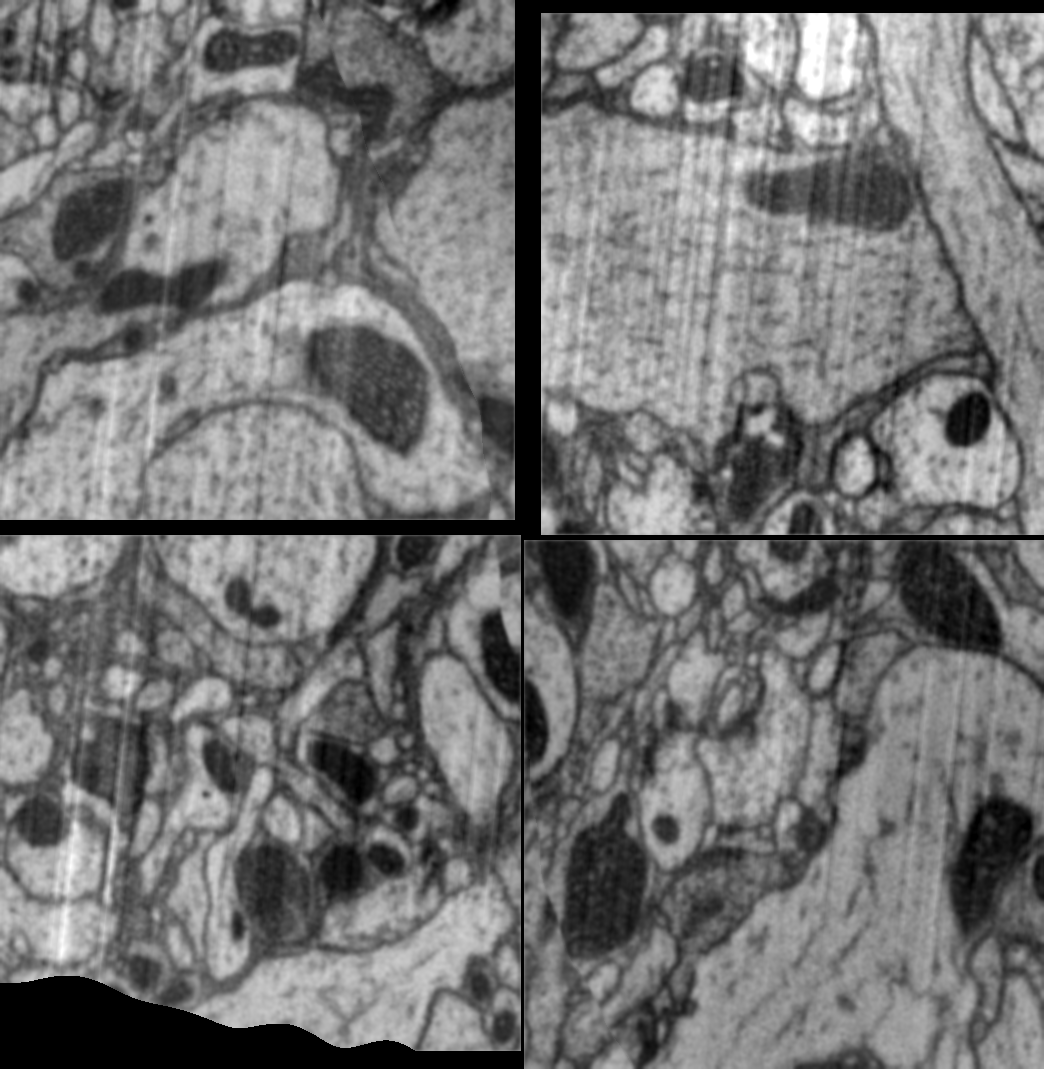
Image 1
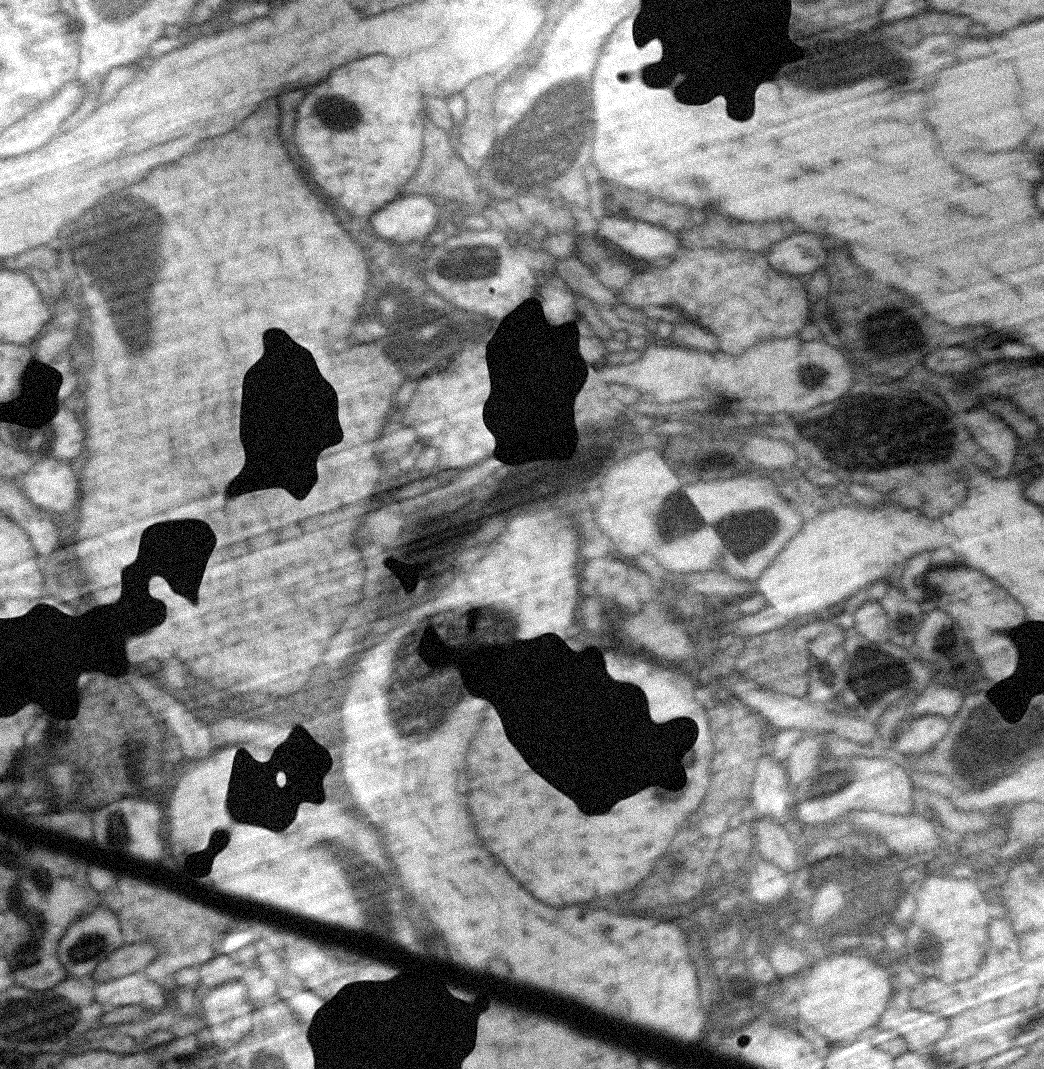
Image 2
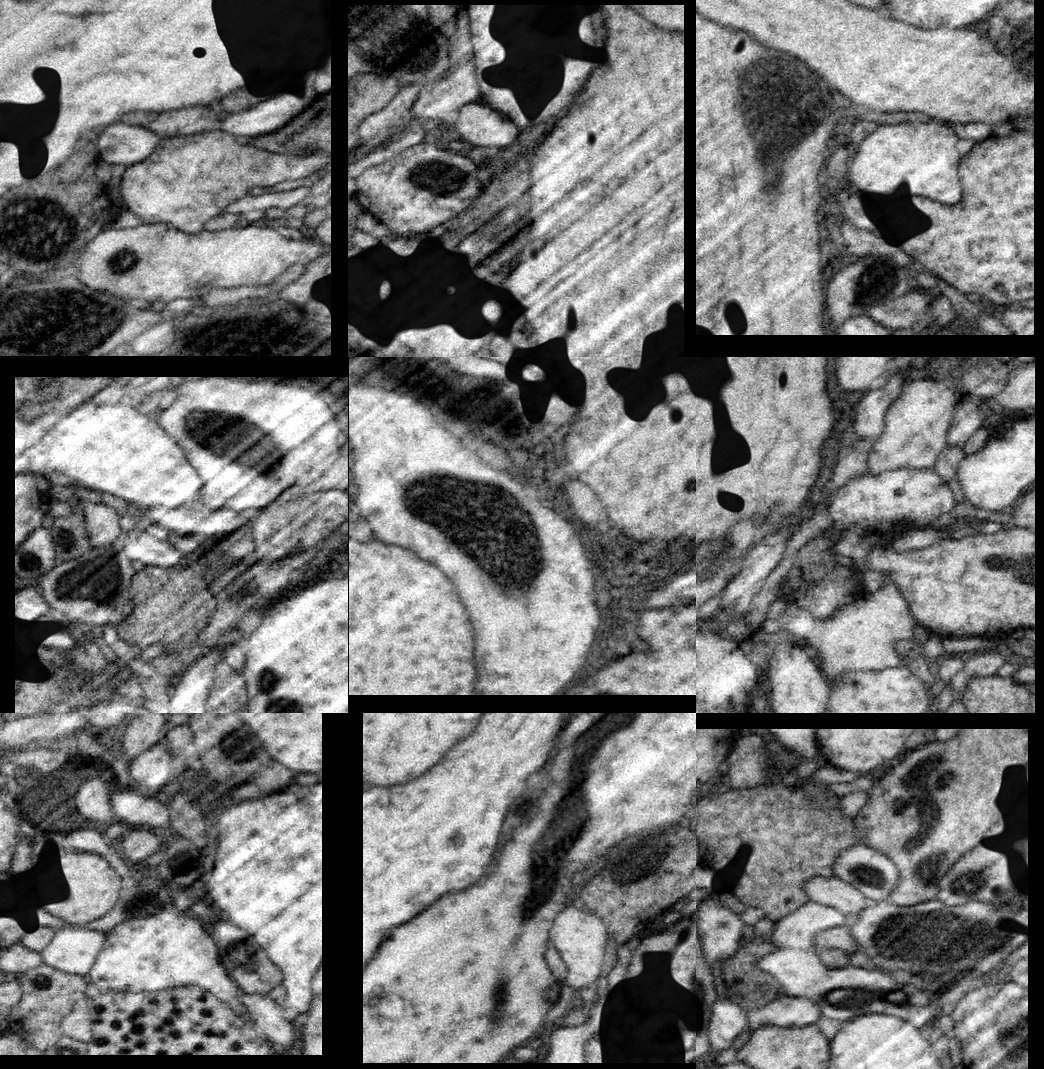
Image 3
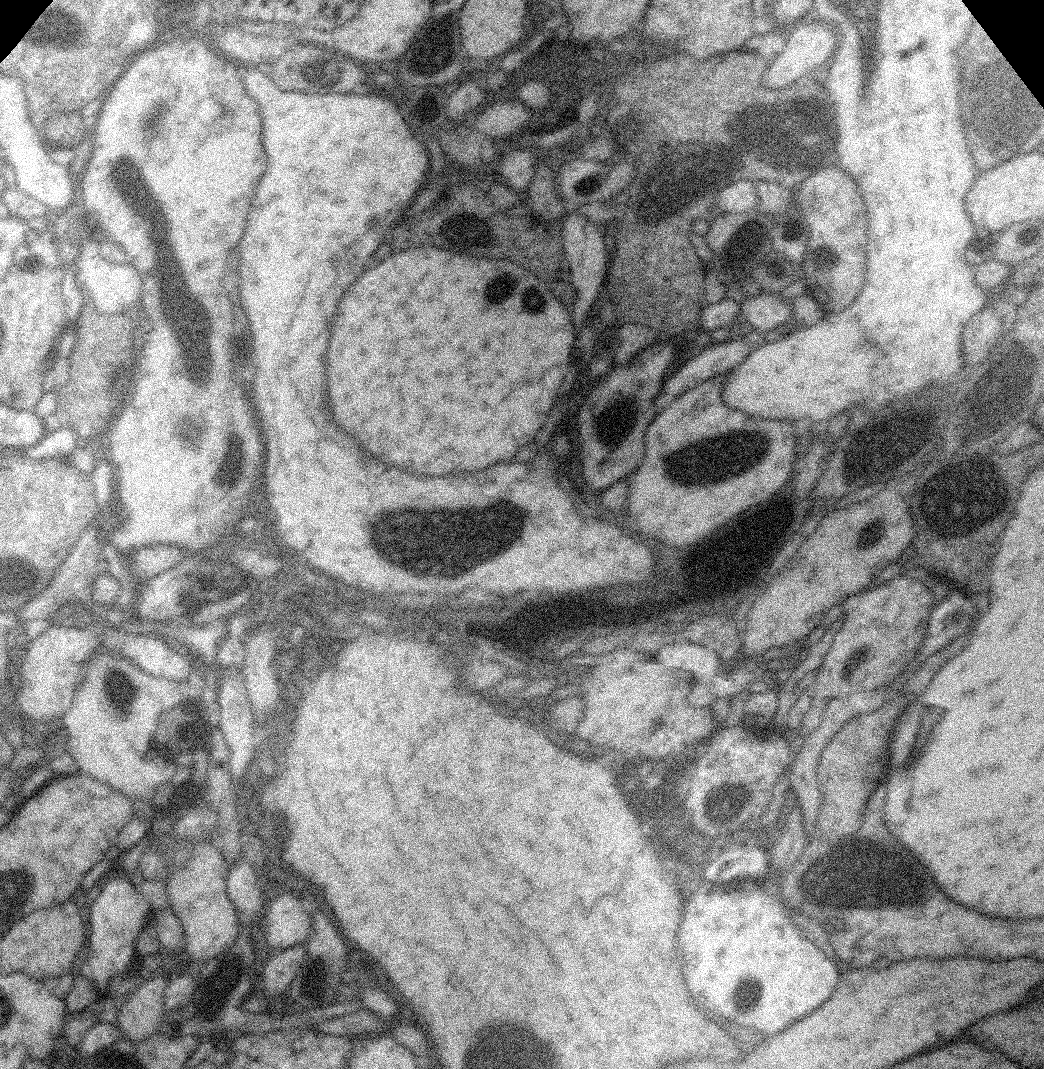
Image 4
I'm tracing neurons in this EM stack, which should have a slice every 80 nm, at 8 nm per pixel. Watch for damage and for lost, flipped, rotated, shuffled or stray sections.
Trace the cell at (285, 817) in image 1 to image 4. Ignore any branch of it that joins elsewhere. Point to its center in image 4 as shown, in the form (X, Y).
(740, 197)

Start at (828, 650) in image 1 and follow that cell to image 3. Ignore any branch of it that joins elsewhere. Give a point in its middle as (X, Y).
(268, 117)

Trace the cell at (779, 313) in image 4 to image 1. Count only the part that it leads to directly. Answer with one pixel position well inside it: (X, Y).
(402, 787)

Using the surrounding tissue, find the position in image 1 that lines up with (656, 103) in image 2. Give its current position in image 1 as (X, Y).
(958, 706)

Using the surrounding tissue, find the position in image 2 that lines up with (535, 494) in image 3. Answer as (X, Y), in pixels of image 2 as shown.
(393, 622)

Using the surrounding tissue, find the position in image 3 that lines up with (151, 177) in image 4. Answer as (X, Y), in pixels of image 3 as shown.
(481, 994)

